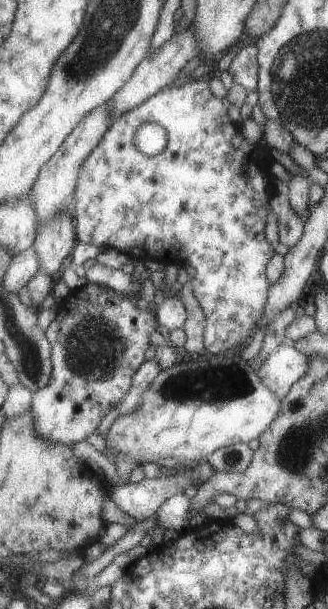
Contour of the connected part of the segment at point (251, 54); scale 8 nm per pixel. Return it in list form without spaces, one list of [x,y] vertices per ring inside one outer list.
[[[252,44],[241,48],[230,62],[228,73],[233,77],[233,83],[251,89],[257,89],[259,85],[259,47]]]

